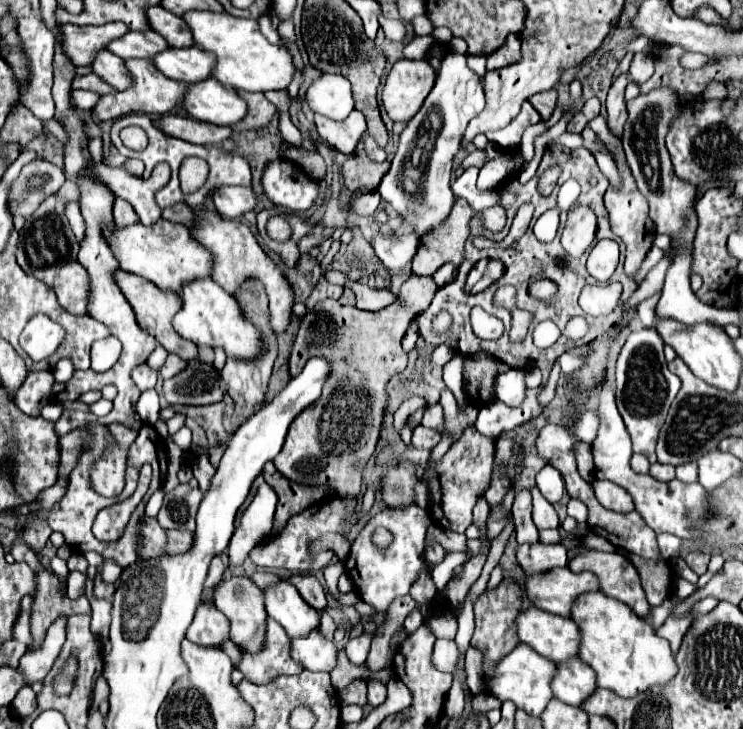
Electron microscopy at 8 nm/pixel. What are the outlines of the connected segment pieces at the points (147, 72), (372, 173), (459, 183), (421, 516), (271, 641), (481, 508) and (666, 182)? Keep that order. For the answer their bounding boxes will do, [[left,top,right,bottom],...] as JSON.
[[93,58,187,122],[341,142,389,194],[451,166,487,206],[345,504,431,612],[237,618,303,684],[473,496,489,540],[623,88,697,246]]

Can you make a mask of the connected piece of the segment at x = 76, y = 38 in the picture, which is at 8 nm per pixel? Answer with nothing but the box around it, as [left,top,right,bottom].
[61,24,129,66]

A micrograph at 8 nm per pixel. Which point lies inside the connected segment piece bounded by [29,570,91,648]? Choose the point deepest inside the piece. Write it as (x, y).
(50, 601)

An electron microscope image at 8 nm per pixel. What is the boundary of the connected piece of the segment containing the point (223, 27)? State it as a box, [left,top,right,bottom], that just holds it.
[183,10,293,92]

